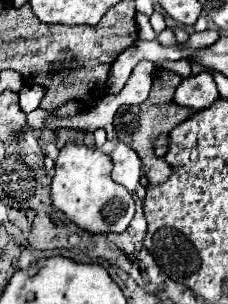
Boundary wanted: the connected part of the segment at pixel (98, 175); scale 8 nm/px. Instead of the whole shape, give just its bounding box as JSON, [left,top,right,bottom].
[51,144,135,234]

